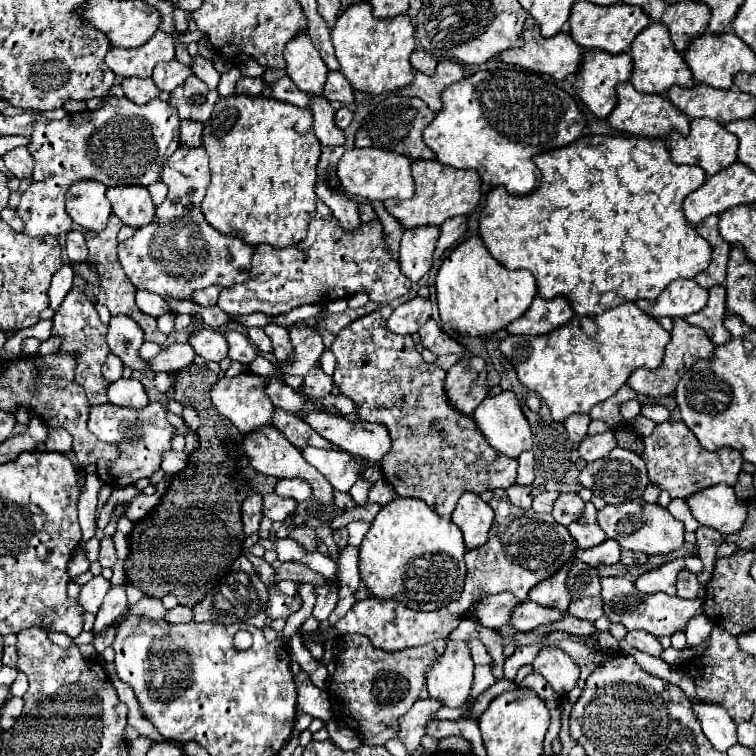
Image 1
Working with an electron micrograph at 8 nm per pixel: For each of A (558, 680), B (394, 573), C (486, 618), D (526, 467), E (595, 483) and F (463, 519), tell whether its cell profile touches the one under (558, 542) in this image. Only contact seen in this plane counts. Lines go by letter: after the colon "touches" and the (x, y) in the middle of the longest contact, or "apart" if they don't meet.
A: apart
B: touches (464, 580)
C: touches (499, 593)
D: apart
E: apart
F: touches (488, 530)

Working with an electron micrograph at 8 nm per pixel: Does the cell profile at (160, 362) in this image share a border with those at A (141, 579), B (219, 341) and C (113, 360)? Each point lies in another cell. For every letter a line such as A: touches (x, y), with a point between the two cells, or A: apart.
A: touches (183, 367)
B: touches (192, 347)
C: apart

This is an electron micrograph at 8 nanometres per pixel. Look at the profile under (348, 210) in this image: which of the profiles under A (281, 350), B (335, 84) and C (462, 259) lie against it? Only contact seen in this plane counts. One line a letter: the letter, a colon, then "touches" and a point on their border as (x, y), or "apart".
A: apart
B: apart
C: apart

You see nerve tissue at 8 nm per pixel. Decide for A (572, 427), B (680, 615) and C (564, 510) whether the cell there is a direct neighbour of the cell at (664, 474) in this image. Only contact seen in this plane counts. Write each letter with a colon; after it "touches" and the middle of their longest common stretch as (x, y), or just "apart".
A: apart
B: apart
C: apart

